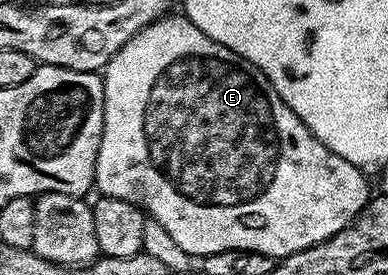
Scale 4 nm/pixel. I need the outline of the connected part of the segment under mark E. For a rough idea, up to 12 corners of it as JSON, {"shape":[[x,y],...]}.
{"shape":[[183,16],[102,71],[95,189],[191,256],[342,232],[369,179]]}

